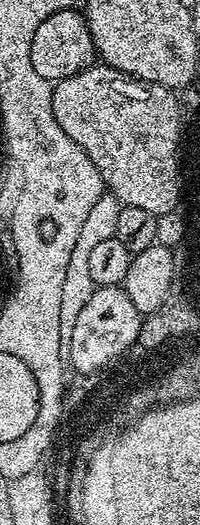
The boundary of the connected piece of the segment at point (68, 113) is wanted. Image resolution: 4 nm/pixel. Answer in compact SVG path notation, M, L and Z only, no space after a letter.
M94 65L66 79L56 80L53 88L53 112L55 113L55 121L59 121L59 129L63 129L63 133L67 133L67 137L76 139L77 144L87 153L87 157L91 157L95 169L99 169L102 182L109 186L110 194L114 195L124 206L143 209L155 216L178 210L180 205L178 198L177 162L174 160L174 147L177 142L177 107L174 106L173 99L167 94L168 89L168 87L164 87L158 83L144 83L142 79L134 79L133 76L125 75L119 69L104 65Z

